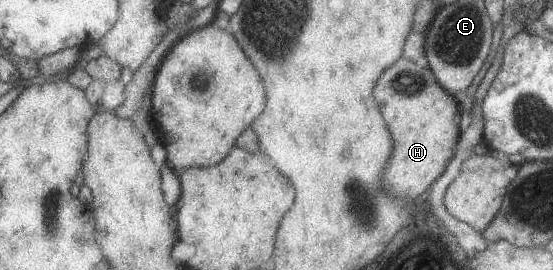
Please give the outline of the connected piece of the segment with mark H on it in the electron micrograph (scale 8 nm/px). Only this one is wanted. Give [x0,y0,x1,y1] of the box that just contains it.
[374,60,466,198]

